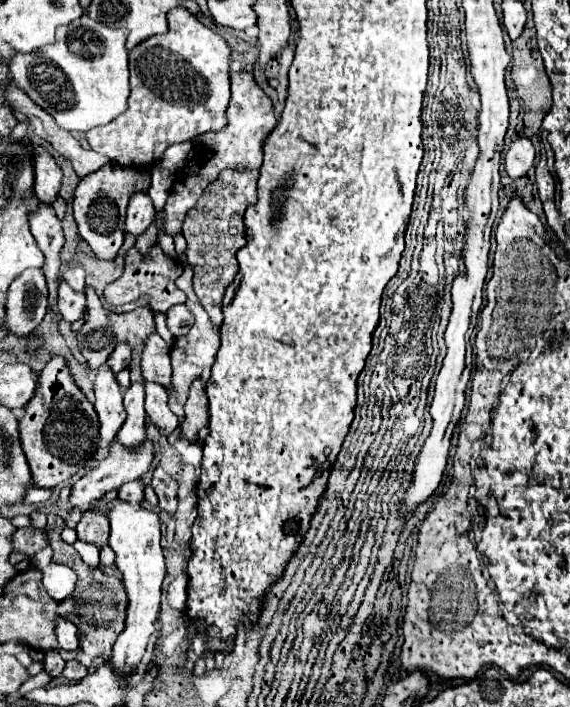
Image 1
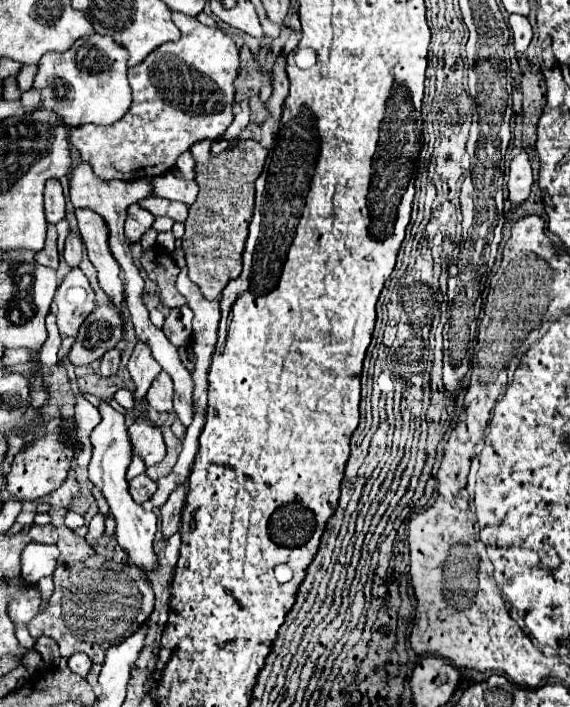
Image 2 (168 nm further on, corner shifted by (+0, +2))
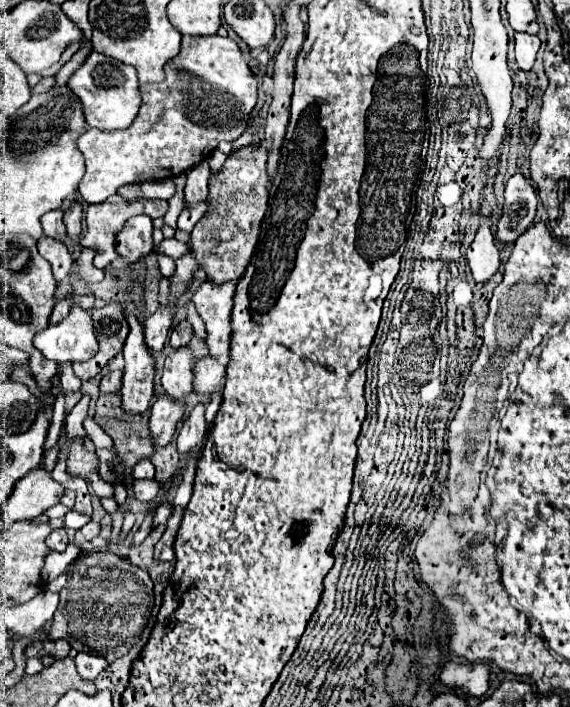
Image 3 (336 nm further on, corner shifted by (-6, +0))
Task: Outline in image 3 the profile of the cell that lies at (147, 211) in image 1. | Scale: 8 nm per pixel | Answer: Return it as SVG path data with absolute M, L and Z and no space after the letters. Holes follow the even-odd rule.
M136 215L130 217L120 233L116 235L114 241L116 253L128 263L136 263L148 253L154 251L154 241L152 241L152 219L146 215Z

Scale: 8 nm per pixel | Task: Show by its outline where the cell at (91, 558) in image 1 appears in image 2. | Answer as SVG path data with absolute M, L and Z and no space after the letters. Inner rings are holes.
M98 513L98 515L90 521L90 525L88 525L86 543L88 543L88 545L94 545L94 541L96 541L96 539L100 539L100 537L102 537L102 533L104 533L104 517Z

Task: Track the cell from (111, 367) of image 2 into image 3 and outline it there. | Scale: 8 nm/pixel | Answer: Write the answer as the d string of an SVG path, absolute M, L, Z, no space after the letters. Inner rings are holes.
M112 371L106 377L102 377L100 391L102 393L118 393L120 391L120 383L122 383L122 371Z

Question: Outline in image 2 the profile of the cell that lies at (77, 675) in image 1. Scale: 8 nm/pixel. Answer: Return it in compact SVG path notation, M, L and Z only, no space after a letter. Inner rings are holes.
M72 655L70 659L68 659L68 667L76 673L76 675L80 675L80 677L86 677L88 675L88 671L90 671L90 665L92 665L92 661L90 661L90 657L88 655Z

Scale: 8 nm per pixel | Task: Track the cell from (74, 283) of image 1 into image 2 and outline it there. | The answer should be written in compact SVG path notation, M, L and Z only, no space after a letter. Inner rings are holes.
M70 233L68 239L66 239L66 251L64 251L64 259L66 263L74 269L80 265L82 261L82 255L84 255L84 247L82 247L82 241L76 233Z

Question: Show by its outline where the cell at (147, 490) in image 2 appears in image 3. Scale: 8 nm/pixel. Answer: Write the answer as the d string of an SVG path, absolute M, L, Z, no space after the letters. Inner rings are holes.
M134 481L134 495L138 501L152 501L158 495L160 485L156 481Z

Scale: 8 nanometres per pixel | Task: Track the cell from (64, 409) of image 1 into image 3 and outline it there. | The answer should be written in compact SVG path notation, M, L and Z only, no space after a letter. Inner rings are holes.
M34 469L26 479L20 479L14 487L12 497L2 513L4 525L16 521L32 521L46 509L56 505L64 495L64 487L56 483L48 471Z

